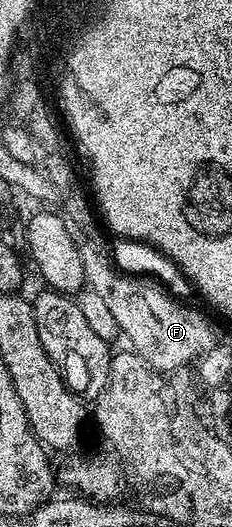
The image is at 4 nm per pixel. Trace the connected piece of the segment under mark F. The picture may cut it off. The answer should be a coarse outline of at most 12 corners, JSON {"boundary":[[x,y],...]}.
{"boundary":[[71,229],[84,282],[122,336],[170,373],[215,344],[206,319],[166,288],[128,276]]}

